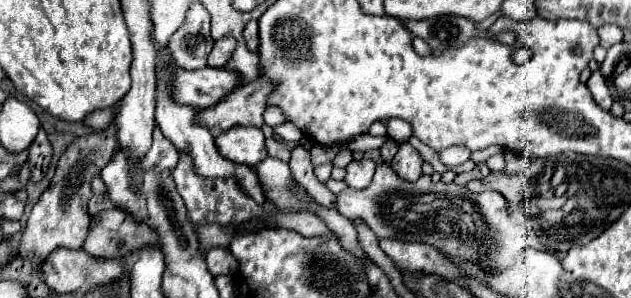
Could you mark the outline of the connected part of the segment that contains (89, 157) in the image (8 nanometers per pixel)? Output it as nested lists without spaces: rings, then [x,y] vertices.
[[[111,124],[99,134],[87,134],[77,138],[61,156],[51,186],[41,194],[39,202],[33,206],[33,212],[27,220],[25,232],[19,242],[19,256],[27,258],[33,264],[33,270],[39,274],[39,266],[45,258],[57,248],[79,250],[87,236],[91,216],[87,204],[91,198],[91,178],[99,176],[99,170],[111,160],[117,150],[117,128]]]

